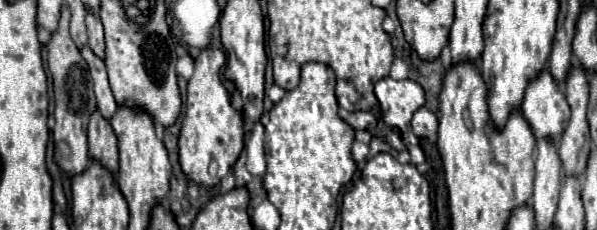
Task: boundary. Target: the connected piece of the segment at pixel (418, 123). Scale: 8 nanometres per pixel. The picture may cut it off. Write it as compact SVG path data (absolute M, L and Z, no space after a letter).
M421 107L415 111L413 119L411 119L411 129L417 137L429 137L433 133L437 133L437 117L433 111L429 111L427 107Z

